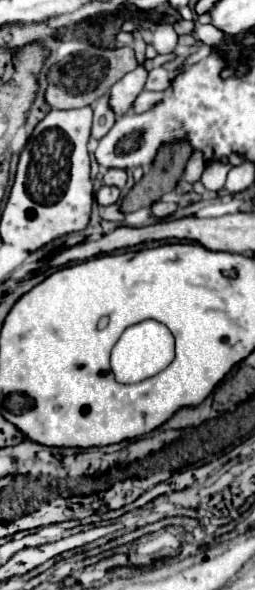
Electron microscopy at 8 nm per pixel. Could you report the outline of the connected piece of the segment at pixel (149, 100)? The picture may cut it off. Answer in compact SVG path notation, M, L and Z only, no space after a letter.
M143 90L141 96L139 96L139 98L135 100L135 104L133 104L133 112L143 114L143 112L151 110L155 104L159 104L163 98L165 98L163 92L149 92L149 90Z

